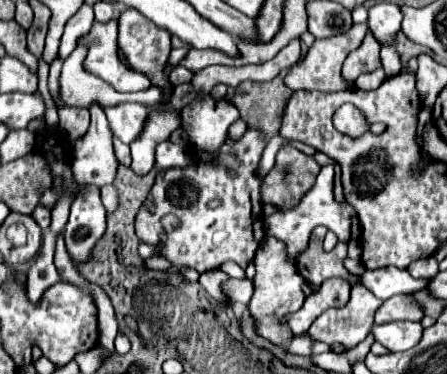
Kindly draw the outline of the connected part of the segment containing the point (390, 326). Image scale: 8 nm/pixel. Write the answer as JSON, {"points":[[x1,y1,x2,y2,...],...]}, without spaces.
{"points":[[393,321,385,325,375,325,373,329,375,339,385,345,389,351,407,351,421,341,423,325,413,321]]}

